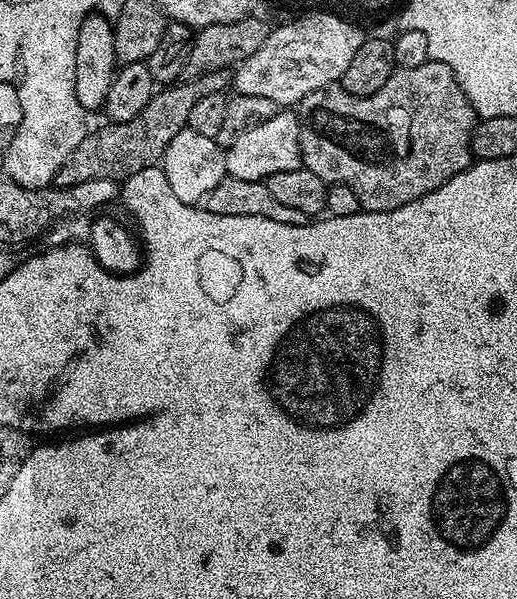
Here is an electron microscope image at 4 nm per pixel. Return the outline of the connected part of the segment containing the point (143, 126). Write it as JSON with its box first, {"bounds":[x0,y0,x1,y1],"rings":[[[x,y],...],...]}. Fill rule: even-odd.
{"bounds":[53,71,230,189],"rings":[[[222,71],[181,79],[158,88],[151,103],[147,103],[147,107],[143,107],[135,119],[127,119],[127,123],[105,123],[102,129],[97,129],[94,133],[93,130],[86,132],[83,143],[71,151],[63,167],[59,167],[54,175],[53,185],[58,189],[66,189],[87,183],[87,179],[111,179],[124,183],[128,177],[135,175],[135,171],[157,165],[164,158],[171,139],[175,139],[175,135],[186,128],[191,107],[207,95],[225,93],[230,85],[230,74]]]}

